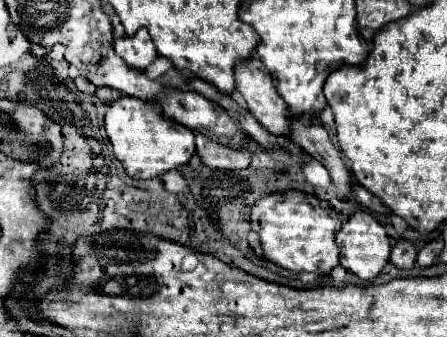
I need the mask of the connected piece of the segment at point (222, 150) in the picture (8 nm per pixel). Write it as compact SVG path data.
M195 134L197 142L197 154L201 156L203 164L217 170L241 170L251 164L251 150L233 150L227 144L219 144L215 140L205 138L203 134Z

